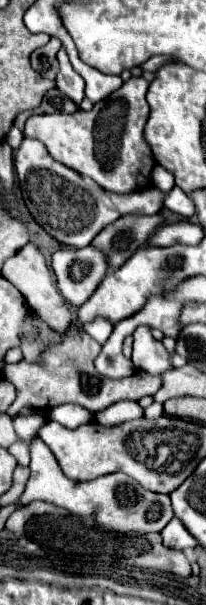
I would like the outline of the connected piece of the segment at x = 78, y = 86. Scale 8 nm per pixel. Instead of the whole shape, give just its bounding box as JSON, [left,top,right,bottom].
[57,48,85,104]

